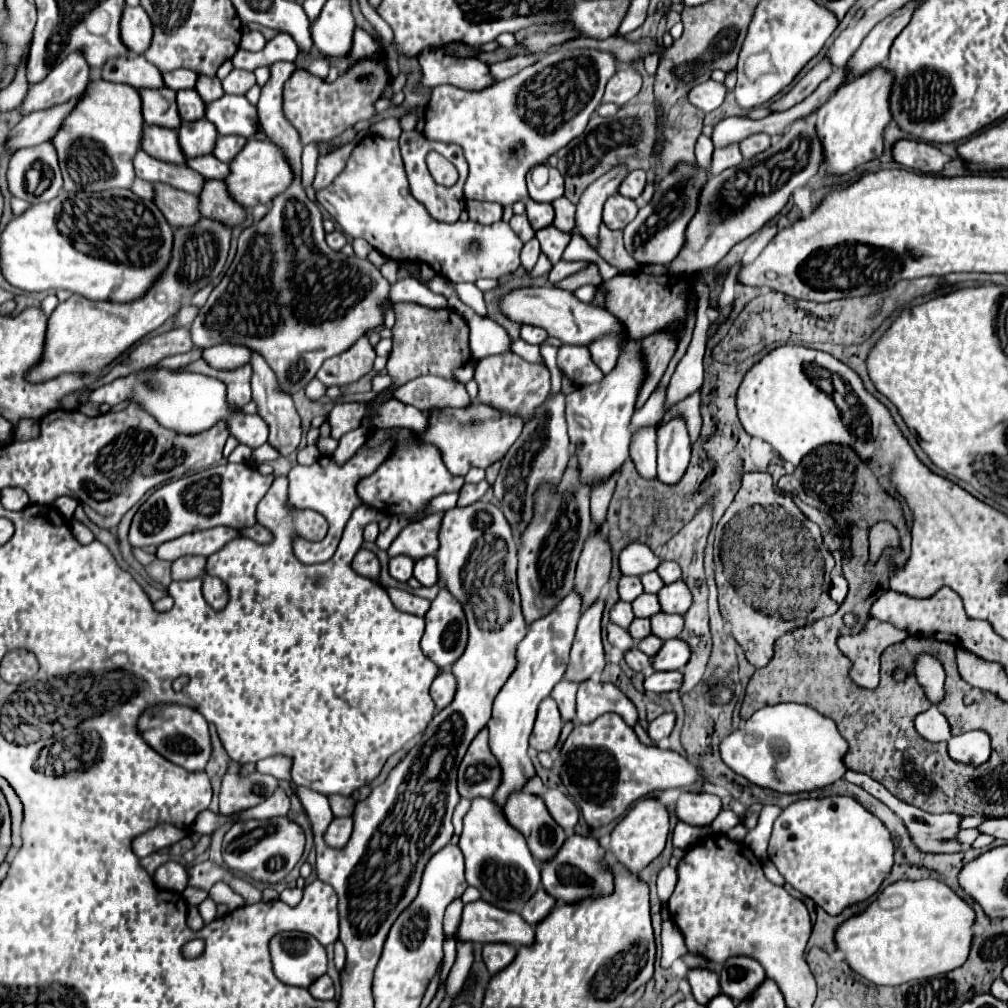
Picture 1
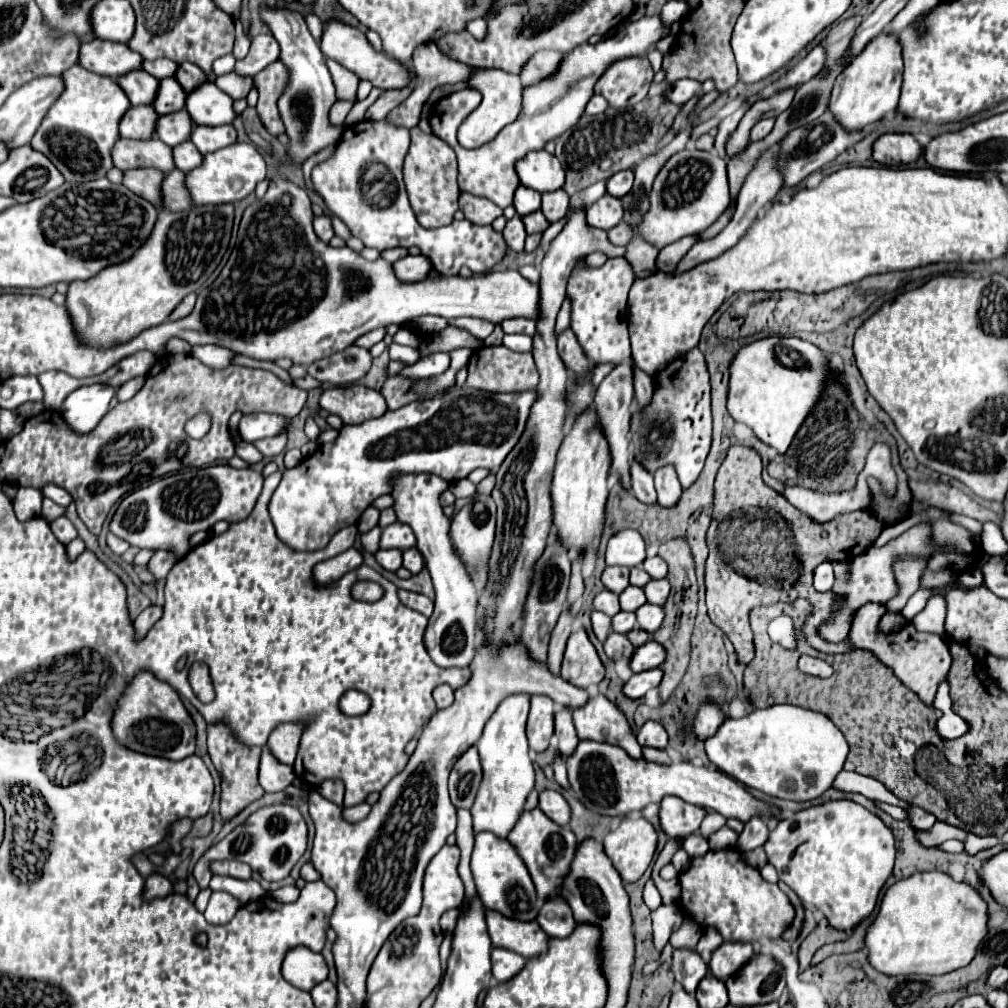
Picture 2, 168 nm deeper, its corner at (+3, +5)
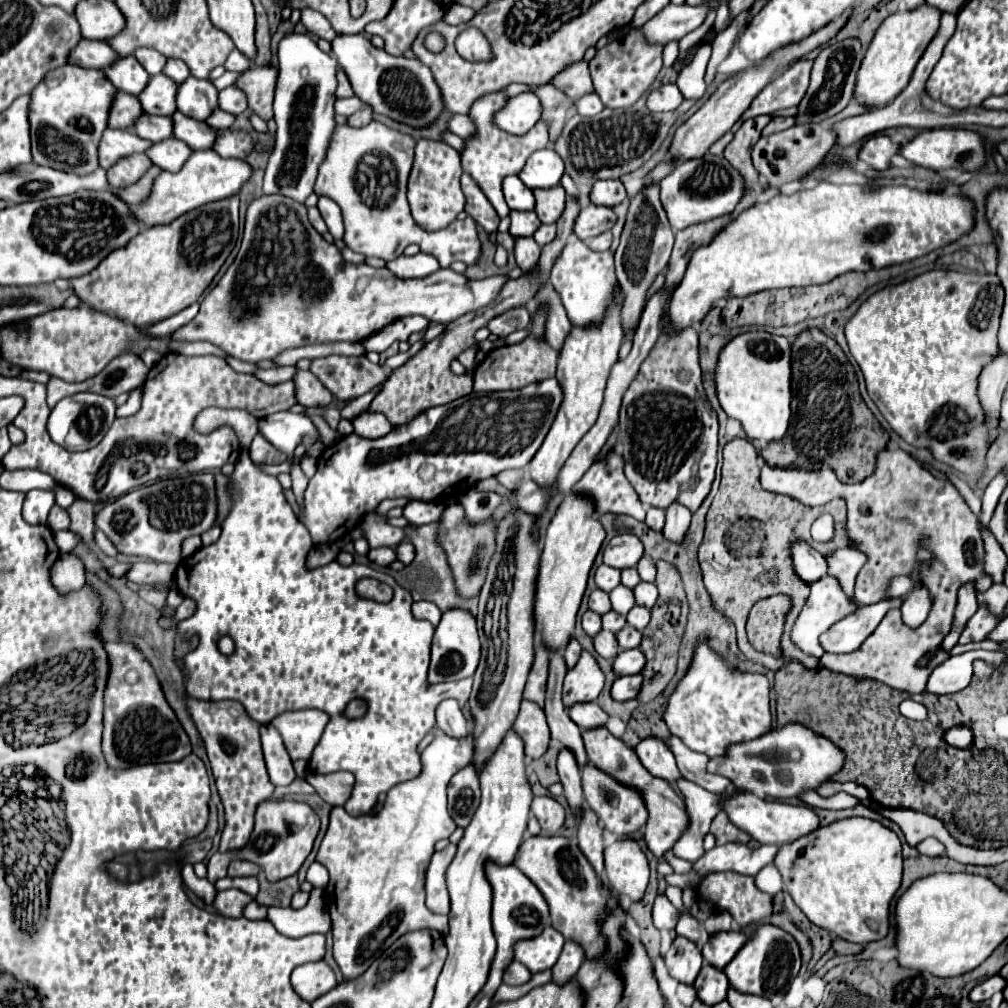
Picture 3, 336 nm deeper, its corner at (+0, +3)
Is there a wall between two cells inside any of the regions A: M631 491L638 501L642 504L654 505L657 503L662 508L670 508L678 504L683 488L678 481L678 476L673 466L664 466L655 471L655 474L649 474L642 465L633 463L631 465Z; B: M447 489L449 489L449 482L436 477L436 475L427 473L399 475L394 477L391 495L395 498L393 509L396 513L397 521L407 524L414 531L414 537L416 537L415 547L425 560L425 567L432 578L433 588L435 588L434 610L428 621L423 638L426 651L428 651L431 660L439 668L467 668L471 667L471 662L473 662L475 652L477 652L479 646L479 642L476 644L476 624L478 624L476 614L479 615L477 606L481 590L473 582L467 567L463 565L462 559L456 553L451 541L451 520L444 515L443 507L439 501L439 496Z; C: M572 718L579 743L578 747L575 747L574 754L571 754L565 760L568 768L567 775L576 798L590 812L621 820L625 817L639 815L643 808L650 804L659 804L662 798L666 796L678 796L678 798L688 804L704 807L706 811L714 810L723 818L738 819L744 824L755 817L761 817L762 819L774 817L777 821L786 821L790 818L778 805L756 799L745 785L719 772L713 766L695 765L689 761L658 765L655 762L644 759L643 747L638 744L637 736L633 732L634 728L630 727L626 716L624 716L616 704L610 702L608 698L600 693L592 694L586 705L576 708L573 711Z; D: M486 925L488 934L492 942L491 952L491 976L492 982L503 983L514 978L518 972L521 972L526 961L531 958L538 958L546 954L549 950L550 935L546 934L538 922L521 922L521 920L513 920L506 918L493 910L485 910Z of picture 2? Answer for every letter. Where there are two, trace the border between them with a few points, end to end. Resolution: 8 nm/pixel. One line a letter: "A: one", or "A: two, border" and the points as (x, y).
A: two, border (653, 475), (652, 479), (657, 502)
B: one
C: two, border (579, 741), (589, 739), (609, 742), (619, 745), (633, 758), (643, 759)
D: two, border (493, 948), (509, 949), (526, 960)

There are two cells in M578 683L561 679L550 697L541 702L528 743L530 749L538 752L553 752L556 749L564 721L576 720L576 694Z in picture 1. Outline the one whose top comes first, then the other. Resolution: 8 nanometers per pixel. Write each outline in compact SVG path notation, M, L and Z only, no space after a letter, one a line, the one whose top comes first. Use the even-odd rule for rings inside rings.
M561 679L553 690L550 697L557 702L558 711L564 720L576 720L576 694L578 691L578 683L570 682L569 679Z
M547 697L541 702L536 713L536 720L528 743L530 749L538 752L553 752L556 749L564 719L558 711L557 702Z

